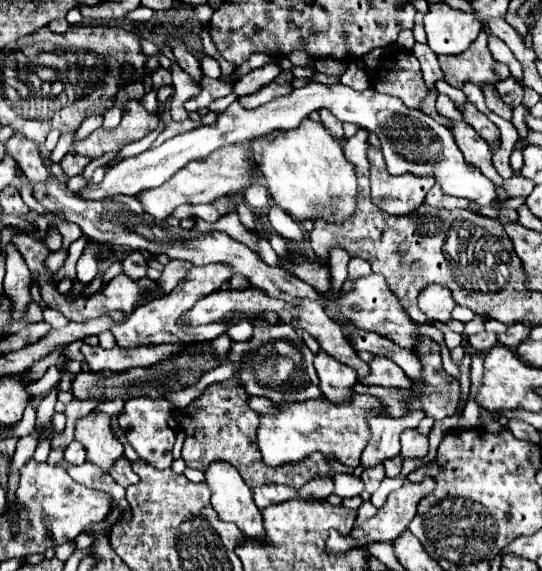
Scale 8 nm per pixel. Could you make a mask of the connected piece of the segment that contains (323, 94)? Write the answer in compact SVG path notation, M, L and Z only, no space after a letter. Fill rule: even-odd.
M312 82L300 90L294 90L288 96L276 98L254 110L246 110L238 102L234 102L218 116L216 124L198 126L190 132L184 132L184 134L178 134L178 136L166 140L162 146L150 148L134 158L126 158L126 160L116 162L114 166L108 166L104 180L100 184L94 184L94 182L86 184L78 192L78 196L84 200L102 200L102 198L112 198L116 194L138 196L138 192L142 192L146 188L164 184L172 174L176 174L188 162L204 160L220 146L248 142L248 140L266 136L272 130L296 128L304 118L308 118L310 112L320 110L320 108L328 108L342 122L354 122L354 124L366 128L368 132L374 132L380 138L382 148L386 148L386 152L382 152L382 154L384 154L388 172L392 176L400 176L400 174L432 176L432 180L436 180L436 184L440 184L442 192L446 192L450 196L462 196L462 198L474 200L482 206L488 206L492 200L496 200L494 184L486 176L482 176L478 168L470 166L464 160L458 144L454 144L454 134L446 126L438 124L422 110L410 110L402 104L402 100L388 96L388 94L380 94L374 88L358 92L344 84L328 86L328 84L320 84L320 82Z

